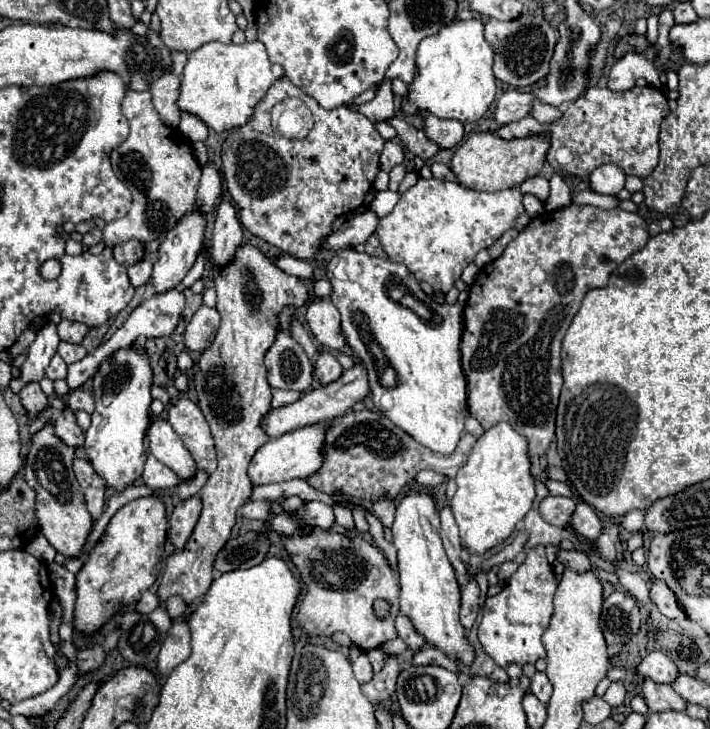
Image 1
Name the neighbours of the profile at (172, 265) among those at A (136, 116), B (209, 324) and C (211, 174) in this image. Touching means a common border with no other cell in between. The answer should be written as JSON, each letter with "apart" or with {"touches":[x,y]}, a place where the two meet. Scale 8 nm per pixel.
{"A":{"touches":[176,223]},"B":"apart","C":{"touches":[201,212]}}

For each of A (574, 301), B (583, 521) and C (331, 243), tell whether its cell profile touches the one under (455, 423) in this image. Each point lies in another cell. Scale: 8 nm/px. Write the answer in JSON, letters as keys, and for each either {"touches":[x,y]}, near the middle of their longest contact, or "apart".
{"A":{"touches":[460,353]},"B":"apart","C":{"touches":[345,248]}}

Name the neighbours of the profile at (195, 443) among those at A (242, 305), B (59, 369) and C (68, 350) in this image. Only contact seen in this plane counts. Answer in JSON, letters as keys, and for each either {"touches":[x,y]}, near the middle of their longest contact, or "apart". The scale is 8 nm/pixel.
{"A":{"touches":[211,435]},"B":"apart","C":"apart"}

